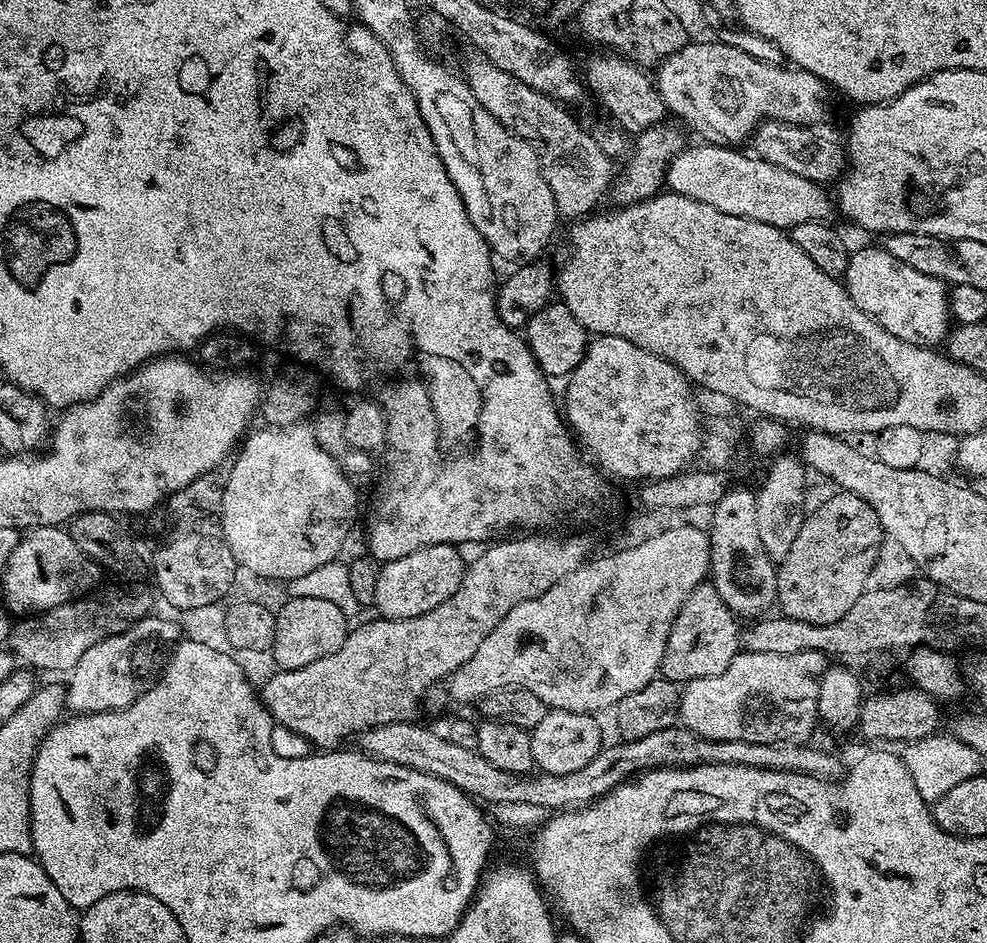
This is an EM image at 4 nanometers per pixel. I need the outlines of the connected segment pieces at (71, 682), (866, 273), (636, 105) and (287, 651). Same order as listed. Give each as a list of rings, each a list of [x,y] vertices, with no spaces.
[[[157,614],[143,616],[126,631],[105,640],[99,640],[67,673],[67,709],[74,714],[120,711],[133,703],[143,689],[141,681],[154,670],[156,641],[181,639],[180,628],[172,620],[163,620]]]
[[[883,247],[860,248],[848,257],[846,274],[842,278],[844,289],[850,294],[854,306],[862,310],[882,330],[902,338],[919,348],[935,349],[948,339],[950,331],[949,285],[930,274],[922,274],[911,266],[890,258]]]
[[[596,50],[585,62],[584,72],[582,68],[582,80],[587,91],[593,92],[597,102],[616,119],[615,127],[625,133],[641,132],[665,119],[664,103],[649,73],[615,51]]]
[[[323,598],[285,599],[285,604],[276,612],[276,629],[274,642],[270,649],[270,656],[276,659],[275,667],[301,668],[310,662],[318,662],[318,658],[326,658],[342,646],[342,642],[350,631],[350,620],[334,606],[334,602],[325,602]]]

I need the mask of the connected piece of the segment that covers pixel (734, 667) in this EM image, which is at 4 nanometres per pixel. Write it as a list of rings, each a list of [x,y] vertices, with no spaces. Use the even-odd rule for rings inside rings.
[[[743,650],[736,653],[735,658],[722,670],[722,674],[703,676],[697,680],[687,681],[683,685],[680,694],[679,723],[692,731],[695,736],[701,736],[706,740],[717,740],[718,742],[752,742],[754,744],[808,744],[811,741],[812,731],[818,728],[818,698],[820,697],[820,679],[824,677],[825,668],[829,667],[829,657],[823,652],[806,650],[802,654],[754,654]]]

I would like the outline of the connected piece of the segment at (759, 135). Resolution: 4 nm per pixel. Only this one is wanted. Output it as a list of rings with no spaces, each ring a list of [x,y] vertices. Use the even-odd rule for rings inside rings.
[[[766,120],[756,127],[750,137],[751,155],[758,159],[790,170],[801,178],[823,186],[832,186],[839,181],[846,171],[846,152],[832,140],[819,136],[817,129],[812,126],[802,127],[796,124],[786,124],[780,120]]]

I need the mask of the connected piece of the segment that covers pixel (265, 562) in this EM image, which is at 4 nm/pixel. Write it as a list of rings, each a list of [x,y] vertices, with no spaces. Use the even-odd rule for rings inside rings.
[[[301,422],[289,428],[261,427],[261,432],[253,431],[239,445],[234,459],[231,461],[232,469],[226,472],[224,482],[224,497],[222,498],[222,510],[220,511],[220,525],[224,531],[226,542],[230,546],[230,554],[234,554],[237,565],[248,572],[253,572],[256,576],[265,576],[268,580],[281,580],[287,582],[294,578],[302,578],[302,574],[310,574],[310,570],[318,570],[318,566],[326,566],[326,562],[337,559],[344,548],[344,543],[348,540],[348,531],[352,528],[352,523],[356,520],[356,488],[351,484],[349,473],[341,468],[333,456],[326,454],[322,446],[314,438],[311,427],[307,423]]]

